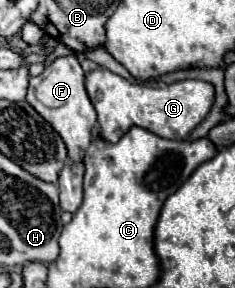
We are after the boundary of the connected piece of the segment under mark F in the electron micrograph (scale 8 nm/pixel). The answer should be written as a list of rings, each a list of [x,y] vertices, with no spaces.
[[[76,53],[56,57],[38,77],[30,77],[26,101],[60,133],[68,147],[70,161],[82,161],[82,153],[92,141],[92,127],[96,123],[96,109],[86,93],[86,73],[80,67]]]

